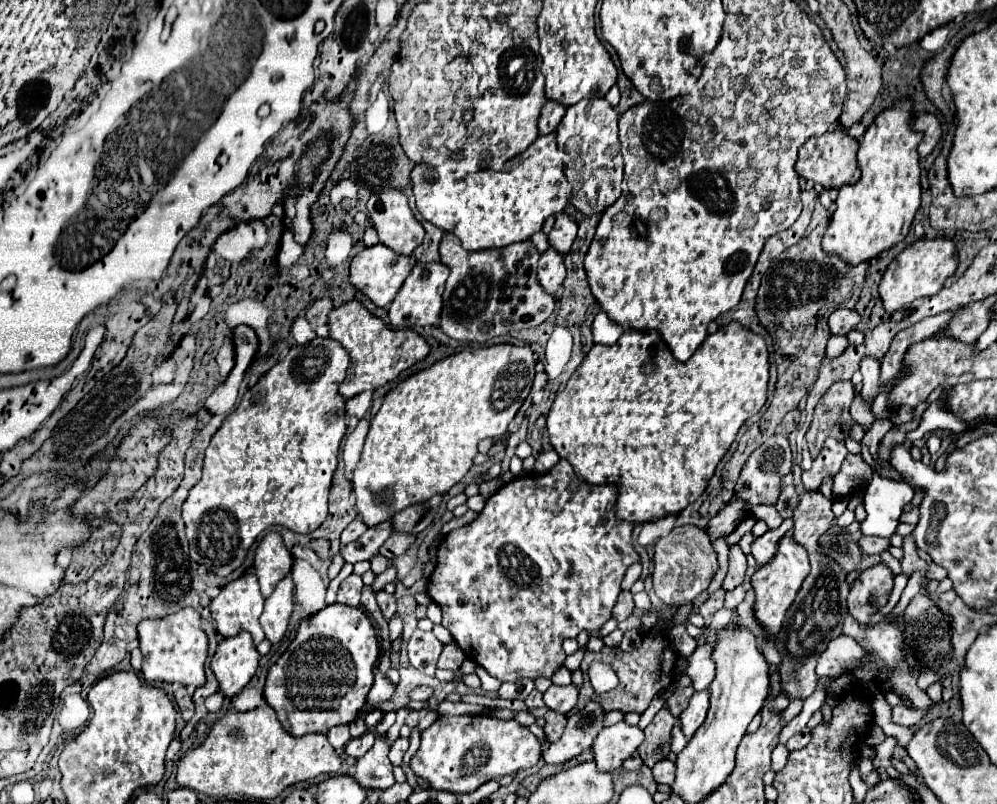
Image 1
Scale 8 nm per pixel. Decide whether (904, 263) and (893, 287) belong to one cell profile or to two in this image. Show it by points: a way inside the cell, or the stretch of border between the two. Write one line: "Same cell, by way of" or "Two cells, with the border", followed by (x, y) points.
Same cell, by way of (904, 277)

